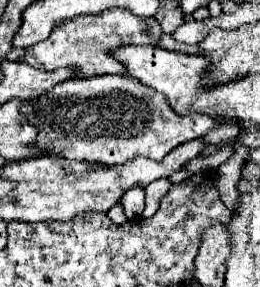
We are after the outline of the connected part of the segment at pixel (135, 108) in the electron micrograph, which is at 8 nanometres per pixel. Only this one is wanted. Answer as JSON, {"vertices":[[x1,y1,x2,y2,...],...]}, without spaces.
{"vertices":[[97,75,65,81,45,95,25,101,23,113,39,127,39,147,67,159,105,165,123,163,133,159,133,155,163,159,171,149,201,139,217,125,217,119,203,113,177,115,165,95,125,75]]}

